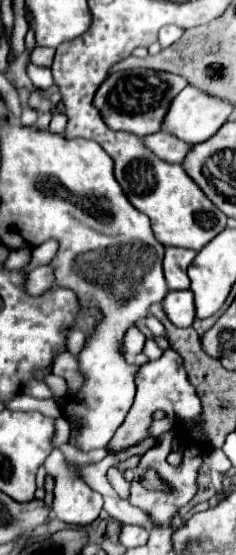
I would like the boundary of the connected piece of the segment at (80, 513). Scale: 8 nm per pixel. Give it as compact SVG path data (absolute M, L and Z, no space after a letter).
M52 450L44 462L46 472L54 476L54 504L52 510L58 520L70 526L92 524L102 510L102 496L88 488L78 478L78 466L68 468L60 450Z

